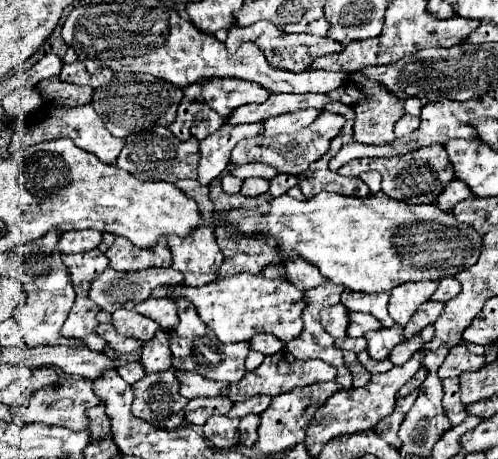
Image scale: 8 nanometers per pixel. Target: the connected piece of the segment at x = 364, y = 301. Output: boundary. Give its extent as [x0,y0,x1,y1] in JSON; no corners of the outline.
[341,290,393,326]

